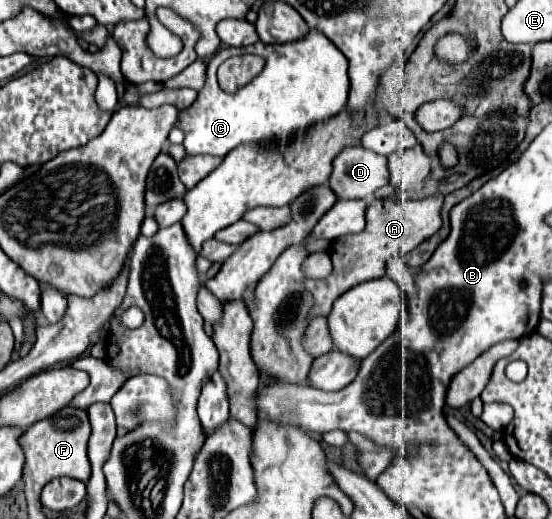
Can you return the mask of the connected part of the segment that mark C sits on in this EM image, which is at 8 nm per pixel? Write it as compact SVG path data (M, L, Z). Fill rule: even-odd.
M309 31L307 39L301 39L301 41L297 41L297 43L287 43L287 45L265 45L265 43L257 41L257 43L253 43L253 45L249 45L249 47L239 47L239 49L237 49L237 47L229 47L229 49L217 51L217 53L213 55L213 59L209 61L209 65L207 65L207 83L205 83L205 87L199 91L197 103L193 103L193 107L187 107L185 111L181 111L181 115L179 115L179 125L177 125L177 127L181 127L181 129L185 131L185 141L183 141L183 145L185 145L185 149L187 149L189 155L201 155L201 153L207 153L207 155L225 157L231 149L235 149L235 147L239 147L239 145L281 147L281 145L293 143L293 141L295 141L297 137L301 137L309 127L319 125L319 123L323 123L323 121L327 121L327 119L339 115L339 113L345 109L345 105L347 105L347 95L349 95L349 75L347 75L347 59L345 59L345 55L343 55L341 51L337 51L337 47L333 47L333 43L329 43L329 39L325 39L319 31ZM245 53L261 55L261 57L265 59L265 69L255 77L255 81L251 81L249 85L245 85L245 87L239 89L237 93L231 95L231 93L221 91L221 87L219 87L219 83L217 83L217 67L219 67L225 59L229 59L229 57L233 57L233 55L245 55Z

